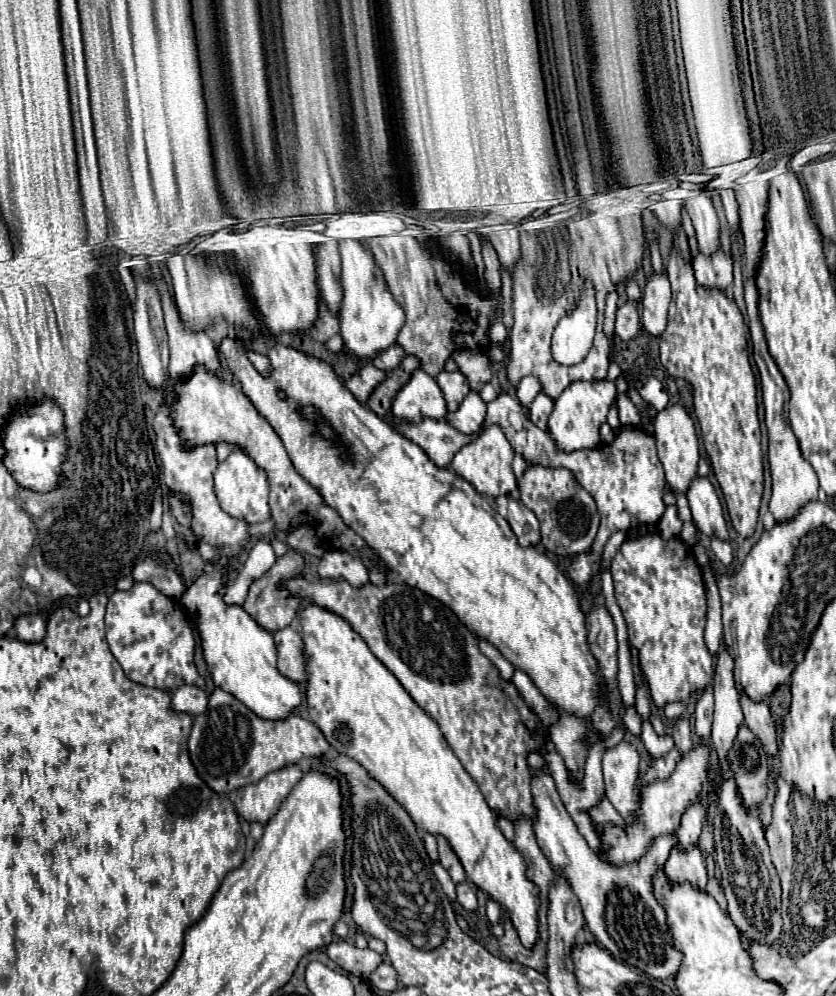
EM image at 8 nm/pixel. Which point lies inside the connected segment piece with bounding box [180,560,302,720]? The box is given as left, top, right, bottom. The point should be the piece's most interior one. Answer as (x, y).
(241, 656)

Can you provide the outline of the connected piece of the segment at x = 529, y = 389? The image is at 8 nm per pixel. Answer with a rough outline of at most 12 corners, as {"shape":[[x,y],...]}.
{"shape":[[528,376],[520,380],[516,396],[530,406],[540,394],[540,382]]}

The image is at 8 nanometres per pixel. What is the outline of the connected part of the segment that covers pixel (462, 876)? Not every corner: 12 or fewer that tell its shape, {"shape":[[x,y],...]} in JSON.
{"shape":[[438,836],[440,864],[454,884],[466,880],[466,870],[444,836]]}

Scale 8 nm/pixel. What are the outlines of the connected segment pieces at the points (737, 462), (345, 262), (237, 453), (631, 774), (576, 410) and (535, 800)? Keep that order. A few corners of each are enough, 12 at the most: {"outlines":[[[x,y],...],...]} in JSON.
{"outlines":[[[678,250],[660,360],[732,526],[754,534],[762,450],[744,320]],[[342,240],[342,340],[358,358],[406,320],[362,242]],[[242,448],[214,472],[222,510],[270,518],[268,474]],[[622,742],[602,760],[606,798],[632,822],[638,752]],[[572,382],[548,430],[560,450],[600,444],[616,382]],[[540,752],[532,828],[572,884],[594,938],[624,964],[674,978],[652,876],[676,846],[656,838],[622,868],[590,850]]]}

